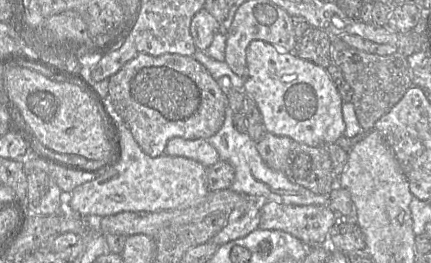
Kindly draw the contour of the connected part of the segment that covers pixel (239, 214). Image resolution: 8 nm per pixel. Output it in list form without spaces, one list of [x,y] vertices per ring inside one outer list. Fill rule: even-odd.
[[[248,199],[227,214],[226,225],[210,240],[223,245],[238,238],[245,237],[258,228],[260,221],[260,199]]]

